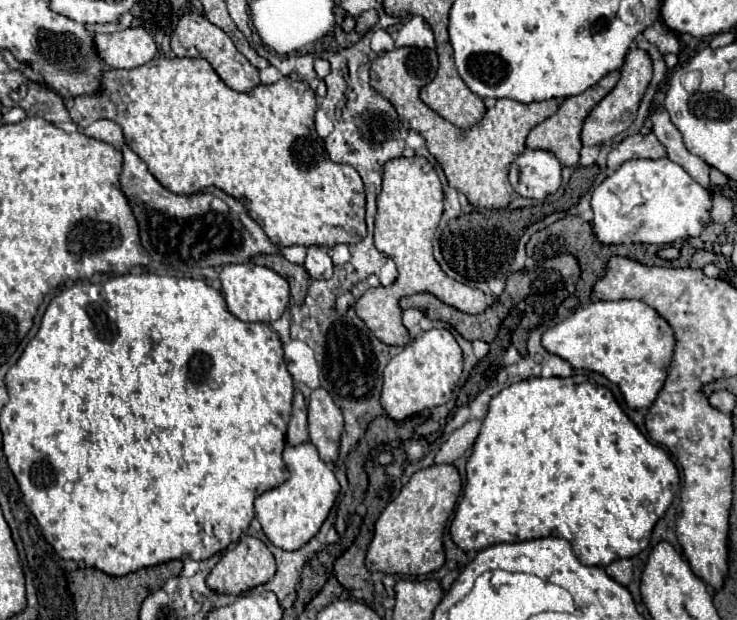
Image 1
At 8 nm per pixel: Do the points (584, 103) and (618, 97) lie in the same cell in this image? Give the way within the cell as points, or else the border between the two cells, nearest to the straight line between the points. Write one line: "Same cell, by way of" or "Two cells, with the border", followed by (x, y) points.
Two cells, with the border (583, 146), (581, 132), (584, 121), (590, 114), (590, 111), (616, 86), (620, 78), (619, 70)

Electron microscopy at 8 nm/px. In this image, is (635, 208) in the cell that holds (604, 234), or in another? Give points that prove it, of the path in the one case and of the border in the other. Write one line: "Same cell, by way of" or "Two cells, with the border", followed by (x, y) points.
Same cell, by way of (626, 226)

